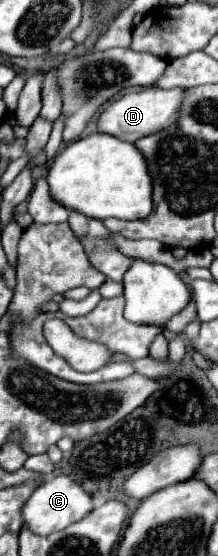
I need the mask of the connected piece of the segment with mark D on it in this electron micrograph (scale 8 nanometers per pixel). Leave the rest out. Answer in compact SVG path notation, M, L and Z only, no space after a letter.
M152 86L152 88L142 88L140 92L124 94L120 100L110 102L108 108L102 112L102 116L98 120L98 130L104 134L112 134L112 136L126 140L126 142L136 142L152 132L158 132L158 130L172 126L172 122L180 116L182 100L184 100L182 88L160 90L158 86Z

